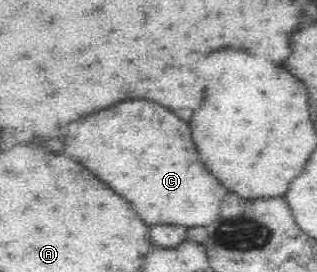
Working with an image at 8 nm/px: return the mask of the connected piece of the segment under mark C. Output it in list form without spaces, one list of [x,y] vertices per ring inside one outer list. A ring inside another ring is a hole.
[[[149,100],[117,102],[79,122],[69,124],[69,136],[63,140],[65,154],[81,162],[101,182],[105,182],[119,196],[129,200],[131,208],[149,227],[157,224],[171,224],[187,229],[195,226],[207,227],[219,216],[219,206],[227,190],[221,186],[221,182],[215,176],[209,174],[209,170],[205,170],[205,164],[197,156],[197,150],[191,142],[191,130],[183,122],[187,122],[193,112],[188,109],[177,112],[181,120],[177,118],[177,114],[173,114],[171,110],[165,110],[157,102],[149,102]]]

